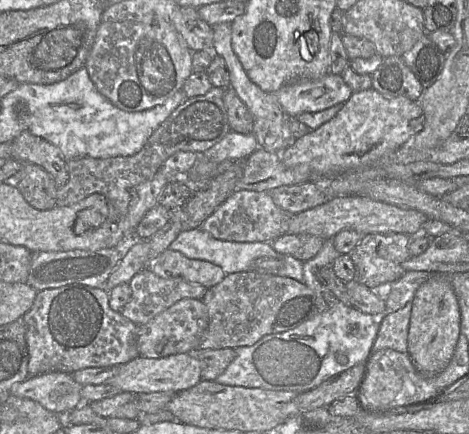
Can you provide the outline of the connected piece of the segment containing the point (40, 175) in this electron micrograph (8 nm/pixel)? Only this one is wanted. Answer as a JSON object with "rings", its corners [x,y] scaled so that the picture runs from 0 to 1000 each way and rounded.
{"rings":[[[58,376],[43,392],[36,433],[51,459],[81,484],[119,477],[122,426],[111,406],[90,385]]]}

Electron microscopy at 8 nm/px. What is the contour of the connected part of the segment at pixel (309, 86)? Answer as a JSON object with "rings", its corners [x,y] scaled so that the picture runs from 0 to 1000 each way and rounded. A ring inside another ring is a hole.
{"rings":[[[697,168],[676,182],[620,189],[584,214],[614,265],[633,270],[648,258],[680,258],[733,240],[753,217],[729,173]]]}

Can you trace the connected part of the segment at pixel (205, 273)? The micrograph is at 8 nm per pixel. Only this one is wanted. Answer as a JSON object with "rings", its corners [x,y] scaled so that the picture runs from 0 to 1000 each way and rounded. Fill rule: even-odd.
{"rings":[[[362,571],[350,576],[326,601],[318,601],[313,618],[343,641],[384,638],[441,666],[471,650],[482,636],[465,611],[446,601],[405,597]]]}

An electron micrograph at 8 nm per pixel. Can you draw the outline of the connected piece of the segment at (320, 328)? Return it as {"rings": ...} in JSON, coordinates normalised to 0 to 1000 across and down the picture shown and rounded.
{"rings":[[[723,694],[633,753],[559,776],[537,797],[503,802],[503,823],[461,871],[482,889],[646,906],[682,889],[789,823],[810,730],[776,724]]]}

